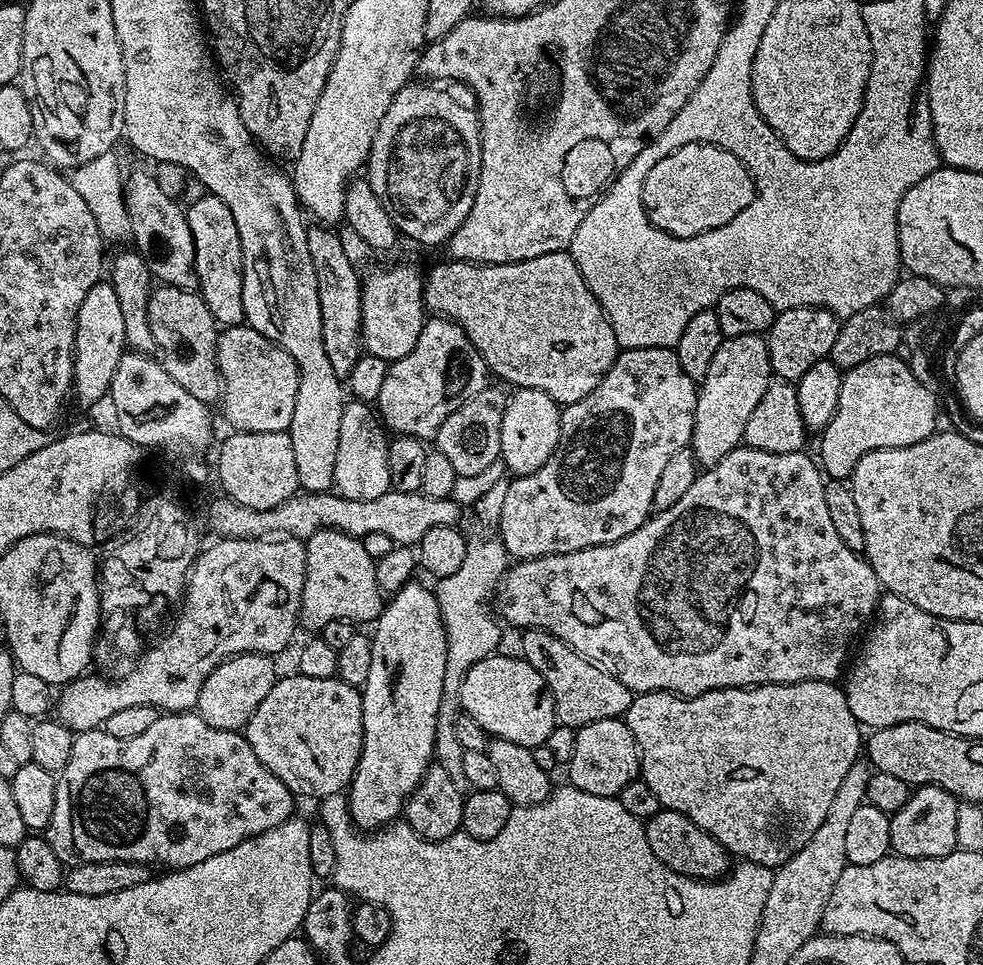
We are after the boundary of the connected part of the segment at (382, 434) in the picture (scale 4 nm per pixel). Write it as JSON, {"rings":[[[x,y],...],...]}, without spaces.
{"rings":[[[345,403],[339,427],[337,461],[334,464],[335,491],[352,501],[369,501],[391,489],[389,482],[388,436],[369,403]]]}

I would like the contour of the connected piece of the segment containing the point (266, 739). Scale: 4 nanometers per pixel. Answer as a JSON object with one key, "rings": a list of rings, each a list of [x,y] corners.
{"rings":[[[291,674],[277,679],[276,684],[262,698],[262,706],[254,710],[246,735],[258,762],[270,770],[297,797],[323,798],[335,792],[344,792],[352,784],[352,775],[362,754],[362,692],[355,684],[342,682],[336,676],[330,678],[306,678]]]}

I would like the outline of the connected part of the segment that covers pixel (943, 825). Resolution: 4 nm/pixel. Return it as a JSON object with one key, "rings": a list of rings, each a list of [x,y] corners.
{"rings":[[[921,784],[909,795],[906,806],[890,816],[891,851],[906,858],[942,858],[957,851],[958,810],[955,796],[933,784]]]}

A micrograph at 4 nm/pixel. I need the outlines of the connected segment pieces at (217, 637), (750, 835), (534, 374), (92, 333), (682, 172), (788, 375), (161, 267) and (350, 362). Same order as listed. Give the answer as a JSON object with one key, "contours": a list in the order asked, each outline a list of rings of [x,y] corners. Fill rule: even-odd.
{"contours":[[[[220,538],[203,549],[188,572],[188,583],[184,586],[180,613],[172,629],[160,640],[157,648],[143,653],[144,661],[132,668],[121,680],[107,680],[104,676],[85,674],[63,685],[58,696],[58,719],[73,733],[91,732],[99,729],[117,710],[126,706],[150,706],[164,714],[186,712],[195,709],[202,694],[202,682],[222,662],[231,656],[257,652],[263,656],[275,657],[292,640],[298,629],[302,586],[306,578],[306,550],[296,538]]],[[[803,680],[793,684],[756,684],[753,688],[723,688],[713,692],[703,692],[701,696],[677,696],[674,692],[641,692],[633,695],[627,712],[622,717],[630,726],[634,738],[640,743],[640,776],[654,790],[661,809],[669,808],[702,826],[713,838],[724,847],[724,851],[733,857],[749,864],[761,864],[773,870],[785,864],[810,838],[814,830],[826,822],[826,814],[830,811],[830,802],[834,802],[834,793],[842,786],[842,778],[846,778],[846,770],[854,766],[862,752],[861,725],[856,723],[854,714],[850,714],[850,706],[844,697],[844,689],[839,683],[831,680]]],[[[567,251],[551,252],[542,254],[538,258],[530,258],[513,264],[470,264],[467,260],[454,259],[449,259],[447,263],[436,264],[429,273],[427,272],[424,282],[424,307],[429,313],[439,314],[462,326],[462,330],[470,338],[470,342],[482,354],[488,371],[493,377],[501,376],[505,380],[505,382],[503,381],[505,385],[512,384],[511,386],[516,388],[542,390],[542,394],[550,394],[550,398],[554,398],[561,406],[567,406],[586,398],[586,394],[590,394],[590,390],[594,390],[594,386],[598,386],[598,382],[602,382],[602,378],[610,370],[612,363],[616,361],[618,345],[614,338],[614,330],[610,326],[598,298],[594,298],[594,294],[586,286],[571,254]]],[[[111,282],[95,284],[82,298],[82,306],[78,306],[76,333],[74,334],[74,350],[72,351],[72,386],[74,400],[80,404],[96,404],[112,391],[114,370],[118,370],[118,362],[126,351],[126,325],[122,323],[122,306],[118,306],[118,294],[114,294]]],[[[680,148],[676,156],[676,184],[680,188],[672,188],[672,192],[648,192],[648,204],[652,208],[676,208],[676,232],[696,232],[696,228],[710,230],[718,226],[726,226],[756,197],[756,184],[748,184],[748,176],[744,176],[746,165],[730,150],[716,152],[716,148]],[[688,220],[688,228],[680,228]]],[[[791,308],[785,312],[777,311],[774,322],[768,327],[766,339],[768,342],[768,357],[772,367],[773,377],[784,382],[795,382],[814,366],[814,362],[831,357],[834,338],[838,338],[841,321],[830,310],[825,308]]],[[[136,168],[127,173],[124,180],[124,205],[128,211],[128,227],[135,232],[156,232],[160,241],[156,252],[160,257],[151,261],[152,275],[160,284],[173,284],[176,288],[189,290],[197,287],[196,263],[194,262],[194,236],[190,234],[187,211],[180,208],[181,201],[162,190],[159,179],[144,168]]],[[[321,224],[307,227],[307,246],[317,279],[318,304],[322,315],[322,338],[330,366],[341,379],[349,376],[362,355],[360,340],[362,280],[341,240],[333,229]]]]}

